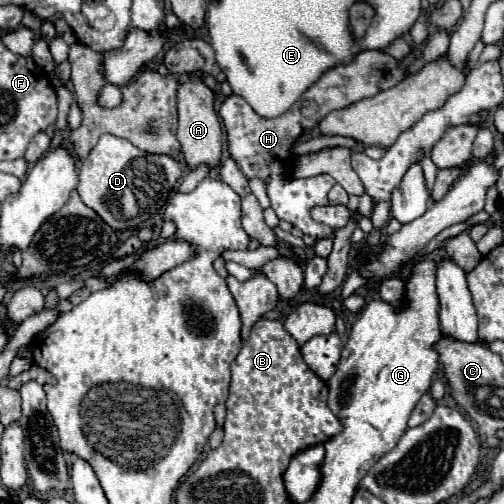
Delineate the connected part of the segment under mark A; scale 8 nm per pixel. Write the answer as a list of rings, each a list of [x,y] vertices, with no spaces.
[[[196,72],[192,80],[186,84],[180,84],[178,88],[178,130],[176,138],[182,146],[182,154],[186,160],[186,166],[198,168],[200,164],[206,164],[208,168],[216,168],[220,164],[222,156],[222,126],[214,112],[214,94],[210,88],[202,84],[202,74]]]

